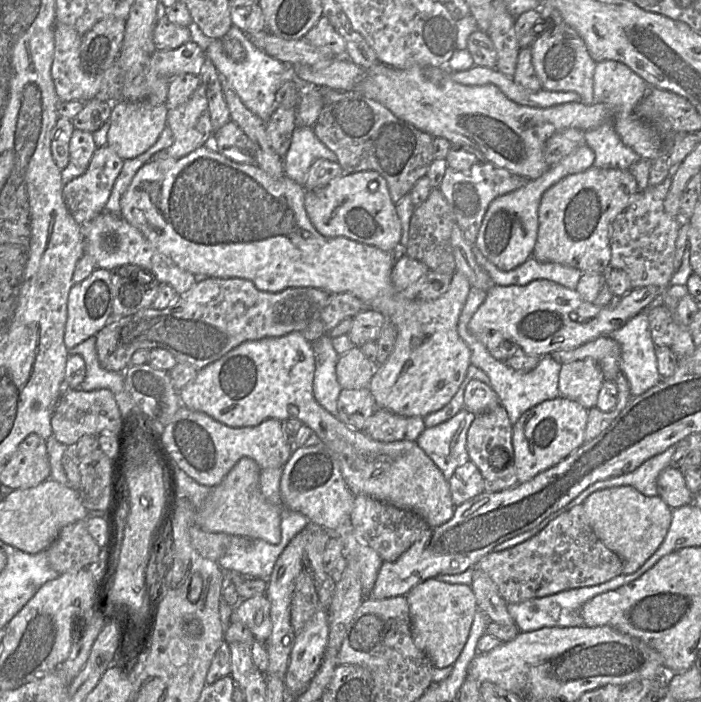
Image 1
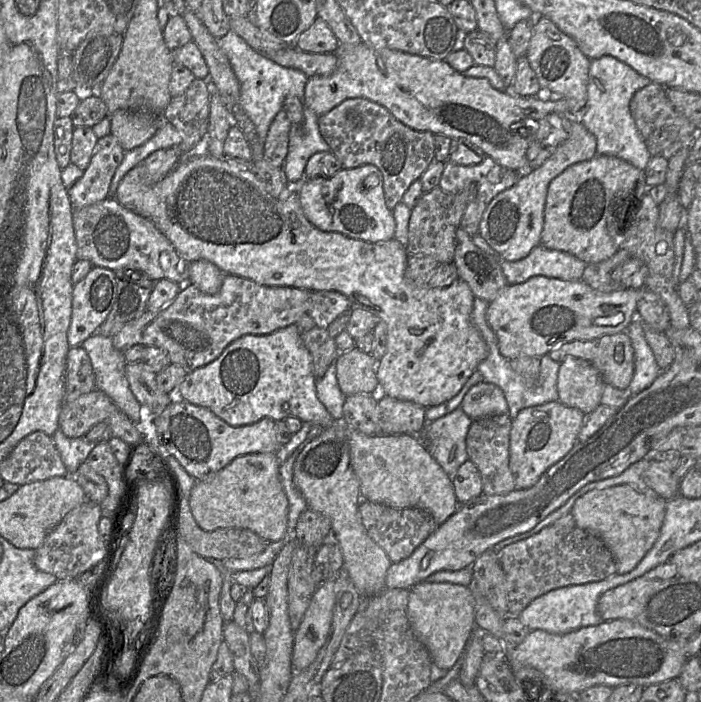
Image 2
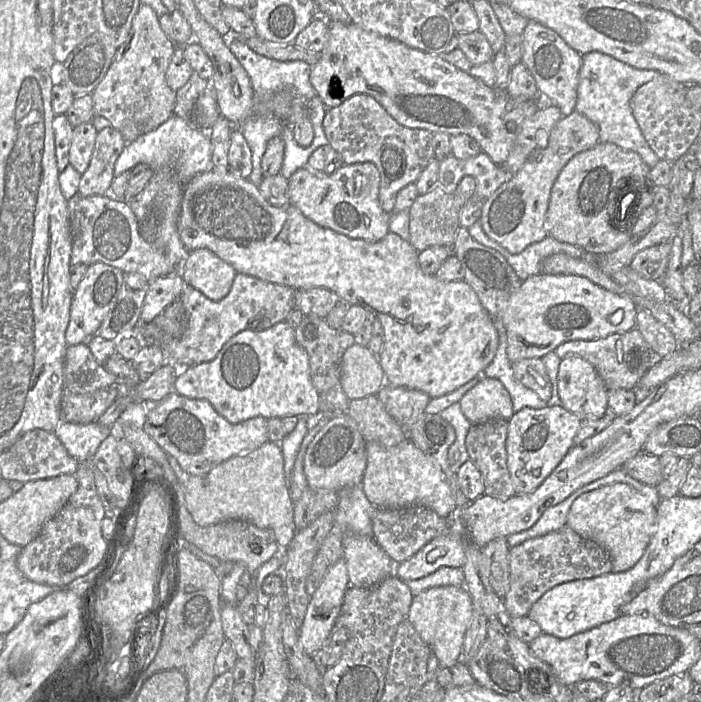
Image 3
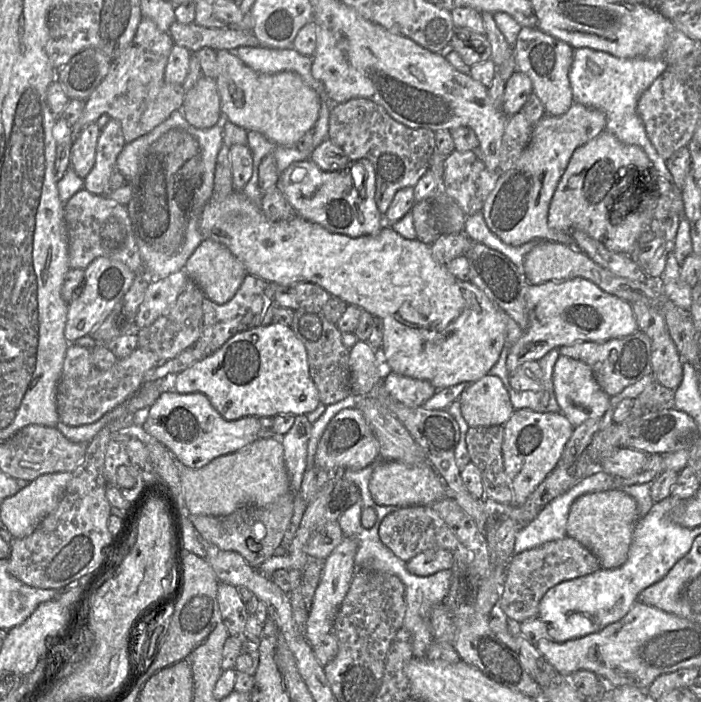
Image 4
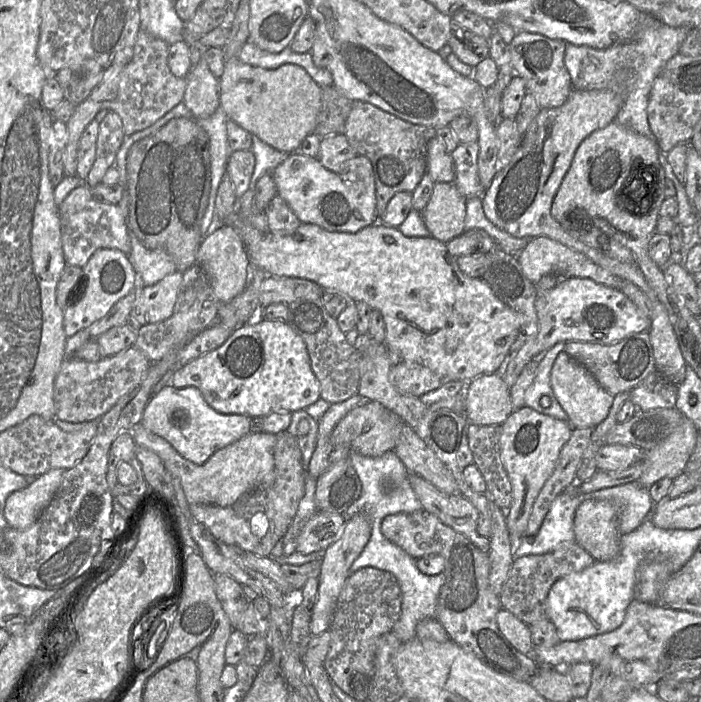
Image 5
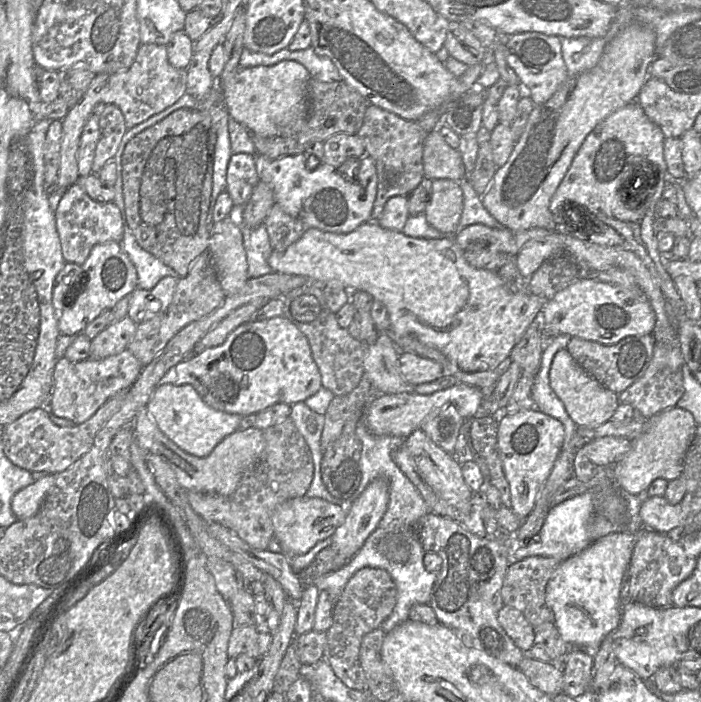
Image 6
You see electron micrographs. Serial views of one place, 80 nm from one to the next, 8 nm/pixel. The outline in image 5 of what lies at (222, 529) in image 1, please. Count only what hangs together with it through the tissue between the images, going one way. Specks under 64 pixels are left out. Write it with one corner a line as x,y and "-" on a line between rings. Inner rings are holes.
142,423
133,426
131,435
139,447
155,452
172,475
180,479
188,503
228,507
242,495
255,489
269,488
275,481
274,448
277,435
249,433
240,440
215,452
203,465
182,457
164,438
146,429

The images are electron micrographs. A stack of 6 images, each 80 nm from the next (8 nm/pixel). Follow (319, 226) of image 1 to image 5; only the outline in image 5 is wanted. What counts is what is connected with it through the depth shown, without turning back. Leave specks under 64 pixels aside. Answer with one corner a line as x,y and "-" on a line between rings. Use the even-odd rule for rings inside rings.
294,152
271,174
277,195
288,204
301,223
315,224
330,232
356,233
379,221
374,173
367,157
355,171
338,174
324,168
317,158

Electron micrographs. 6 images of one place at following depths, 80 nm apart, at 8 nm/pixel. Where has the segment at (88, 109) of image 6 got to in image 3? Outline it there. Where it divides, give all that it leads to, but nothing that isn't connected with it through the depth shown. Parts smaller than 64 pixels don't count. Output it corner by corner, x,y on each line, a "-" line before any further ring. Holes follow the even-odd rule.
141,4
126,41
117,49
105,77
91,93
95,116
105,117
118,131
126,123
133,123
140,132
139,136
166,122
173,114
176,103
176,92
166,82
166,72
176,47
162,30
156,12
150,6

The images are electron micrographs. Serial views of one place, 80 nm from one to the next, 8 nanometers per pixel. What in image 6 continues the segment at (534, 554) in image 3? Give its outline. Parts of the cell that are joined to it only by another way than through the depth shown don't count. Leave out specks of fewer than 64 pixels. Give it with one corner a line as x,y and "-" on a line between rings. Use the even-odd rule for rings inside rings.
530,556
509,565
501,588
504,605
520,611
535,628
545,622
554,622
554,615
545,601
546,585
562,561
552,557

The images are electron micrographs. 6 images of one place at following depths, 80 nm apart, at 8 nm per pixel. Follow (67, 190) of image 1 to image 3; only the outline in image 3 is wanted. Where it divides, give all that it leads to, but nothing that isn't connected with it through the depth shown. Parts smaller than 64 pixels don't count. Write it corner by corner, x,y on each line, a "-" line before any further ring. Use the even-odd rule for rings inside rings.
106,127
97,133
89,165
80,178
80,195
110,194
114,165
125,146
121,133
113,127

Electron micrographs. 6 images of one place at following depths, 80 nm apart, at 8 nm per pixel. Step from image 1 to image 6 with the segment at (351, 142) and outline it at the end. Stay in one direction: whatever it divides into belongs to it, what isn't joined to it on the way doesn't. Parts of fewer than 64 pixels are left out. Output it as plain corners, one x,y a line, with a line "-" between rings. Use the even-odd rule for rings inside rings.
369,105
365,111
363,124
356,134
365,146
377,171
377,195
368,222
377,222
385,203
395,196
408,196
420,184
424,176
423,145
428,135
417,122
407,121
399,116

